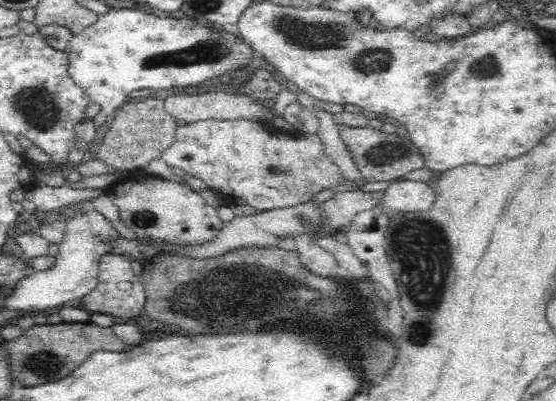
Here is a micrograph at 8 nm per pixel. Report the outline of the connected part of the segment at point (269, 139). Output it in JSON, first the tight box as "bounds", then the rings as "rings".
{"bounds":[161,117,345,212],"rings":[[[236,117],[235,120],[199,120],[178,126],[173,144],[162,152],[161,158],[176,172],[199,178],[213,192],[221,192],[223,196],[233,198],[235,204],[252,206],[258,212],[309,203],[319,192],[345,182],[341,171],[327,159],[316,135],[303,135],[292,139],[291,136],[271,132],[267,124],[250,117]]]}

